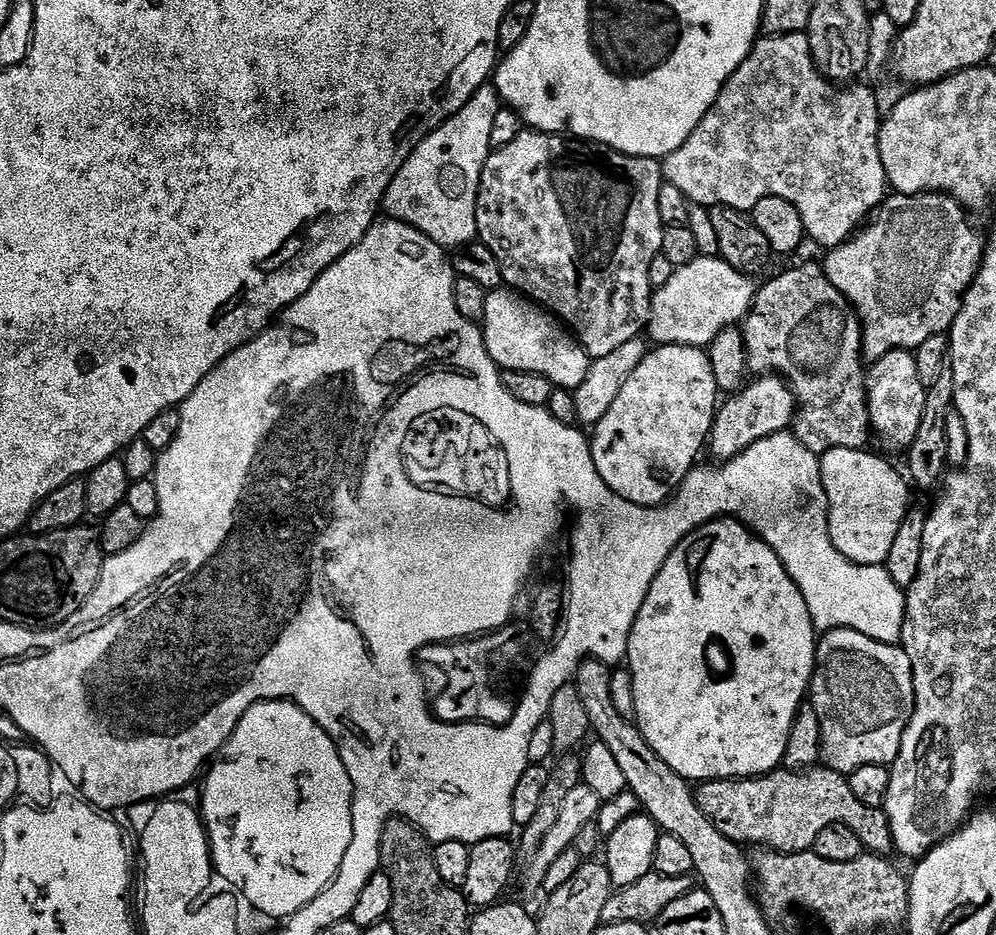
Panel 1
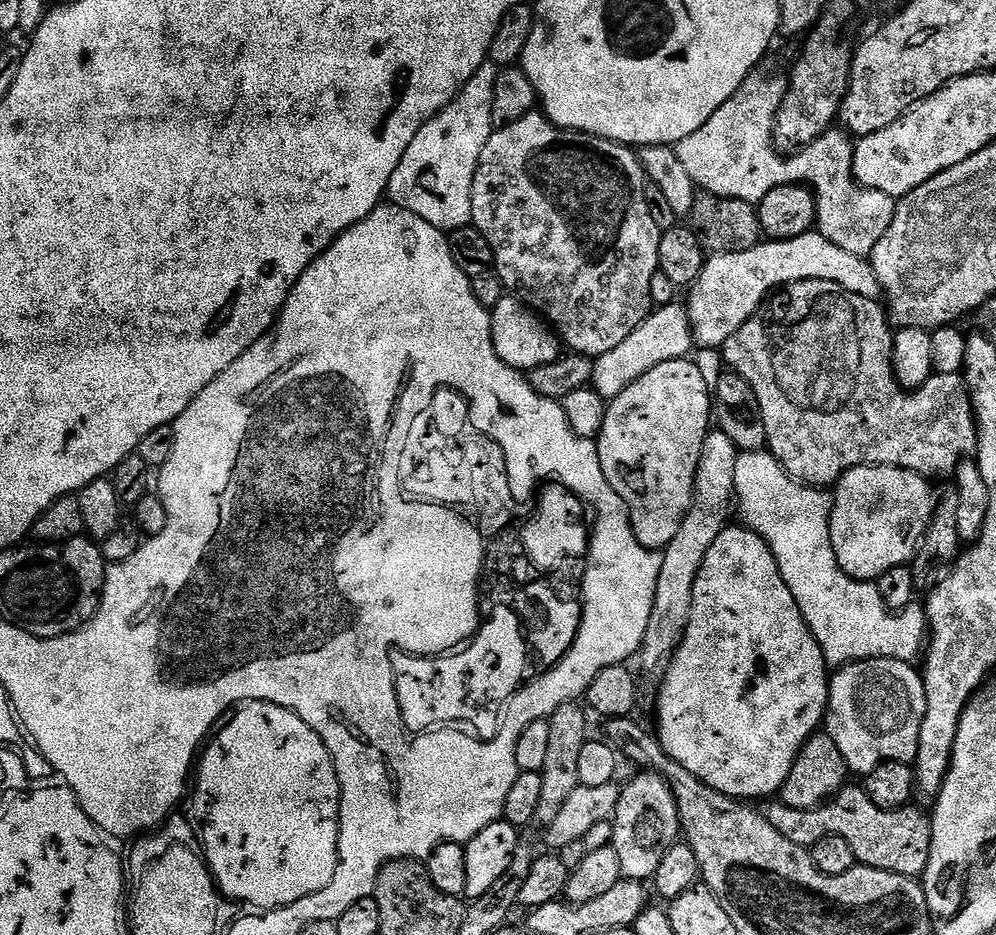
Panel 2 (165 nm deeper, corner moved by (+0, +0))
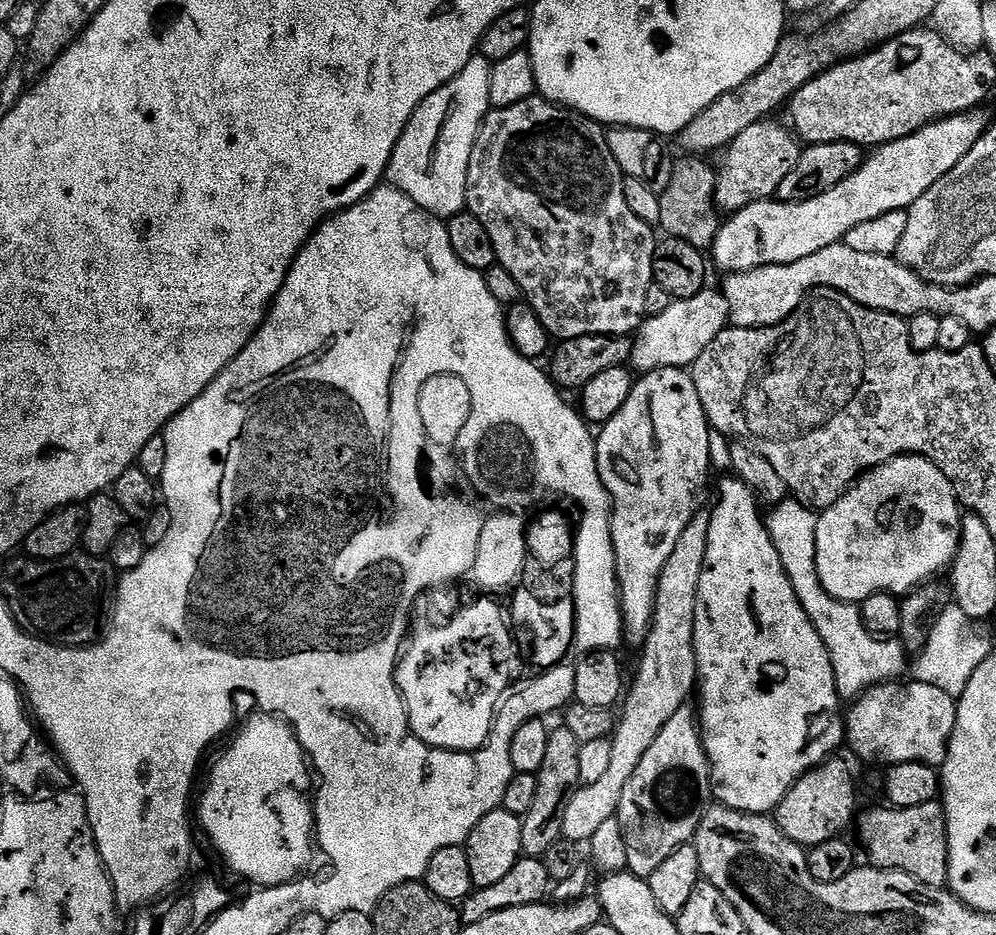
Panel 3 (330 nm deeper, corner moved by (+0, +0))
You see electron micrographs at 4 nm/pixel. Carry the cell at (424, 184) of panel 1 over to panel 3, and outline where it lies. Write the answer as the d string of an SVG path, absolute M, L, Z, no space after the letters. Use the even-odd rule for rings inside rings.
M479 54L472 56L470 62L466 62L466 66L462 66L462 70L458 74L454 74L454 78L450 78L450 82L446 82L446 86L434 90L434 94L430 94L430 98L426 98L422 102L422 106L418 106L418 110L414 110L414 114L410 118L406 130L402 130L402 138L398 138L398 146L394 146L394 154L390 158L386 173L387 183L391 187L397 188L402 194L409 196L415 204L422 206L422 210L426 210L432 216L447 218L465 211L468 203L468 199L466 198L466 182L468 181L468 171L470 170L470 154L476 145L480 128L484 125L484 117L490 111L490 70L492 66L493 61L488 60L485 56Z

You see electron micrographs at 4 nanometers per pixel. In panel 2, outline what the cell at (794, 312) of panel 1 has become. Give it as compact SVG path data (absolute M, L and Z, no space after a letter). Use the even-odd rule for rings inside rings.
M803 280L797 284L789 284L783 290L777 291L761 307L760 311L743 324L730 339L722 346L724 360L731 371L740 376L754 390L758 398L758 406L762 410L762 422L766 426L768 435L767 451L775 456L776 461L801 484L810 484L821 490L835 485L841 476L845 476L851 468L860 468L864 464L885 464L891 468L905 468L925 478L932 476L951 477L959 467L961 461L967 461L976 452L976 415L972 409L972 399L968 387L964 385L961 374L942 374L937 372L915 390L909 390L898 382L894 374L892 351L894 350L893 325L886 311L885 305L879 299L862 298L862 294L854 294L838 282L825 280Z

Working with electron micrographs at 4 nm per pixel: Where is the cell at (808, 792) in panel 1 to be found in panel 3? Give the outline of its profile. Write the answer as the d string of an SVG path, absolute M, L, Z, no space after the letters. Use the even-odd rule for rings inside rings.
M931 800L922 806L909 808L872 808L868 813L861 815L860 840L868 851L867 863L874 868L892 868L895 872L905 872L926 886L943 888L948 882L948 823L944 817L943 803Z

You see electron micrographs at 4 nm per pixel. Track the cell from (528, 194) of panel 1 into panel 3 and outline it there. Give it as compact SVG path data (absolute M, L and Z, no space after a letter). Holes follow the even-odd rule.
M537 94L517 102L515 106L492 108L484 117L484 125L480 128L476 145L470 154L470 170L466 182L466 198L468 199L466 208L474 214L474 218L484 223L490 234L490 242L494 242L496 263L510 270L510 274L514 274L524 300L536 311L549 337L557 341L582 338L586 334L631 337L646 319L646 290L650 290L654 282L652 263L658 236L652 233L655 232L653 225L642 222L642 218L638 218L638 214L630 210L630 205L626 202L624 178L625 175L621 172L618 162L614 162L614 154L610 154L605 125L599 124L597 120L591 120L588 116L583 116L581 112L569 111Z

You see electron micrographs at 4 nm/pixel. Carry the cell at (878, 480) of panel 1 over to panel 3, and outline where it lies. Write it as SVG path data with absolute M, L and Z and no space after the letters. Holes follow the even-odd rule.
M896 456L892 460L887 460L885 464L879 464L876 468L868 469L844 495L838 498L838 502L834 502L834 506L823 509L819 513L816 522L818 578L831 596L845 600L848 604L859 605L860 601L870 598L870 594L878 594L879 592L891 592L897 598L903 597L905 594L913 592L915 588L919 588L920 585L939 577L936 575L943 568L945 571L951 565L959 548L961 517L962 509L956 502L952 484L946 478L946 474L942 474L942 470L938 470L938 466L934 466L934 462L930 462L925 456Z

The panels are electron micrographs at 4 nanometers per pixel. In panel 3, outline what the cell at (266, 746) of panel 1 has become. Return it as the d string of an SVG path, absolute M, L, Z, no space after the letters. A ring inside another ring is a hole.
M259 714L236 736L236 741L229 743L228 760L216 768L216 780L212 780L212 788L208 788L208 796L204 796L204 801L200 803L203 807L203 817L198 821L203 833L216 847L217 852L226 863L232 867L234 873L242 876L246 880L256 883L257 887L274 887L279 884L289 884L296 882L305 875L308 863L312 860L312 848L314 852L314 829L316 827L316 813L314 811L314 772L310 767L310 761L304 752L304 747L298 742L291 724L281 720L275 714Z

